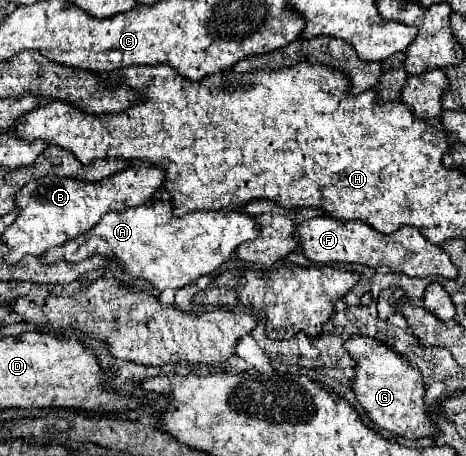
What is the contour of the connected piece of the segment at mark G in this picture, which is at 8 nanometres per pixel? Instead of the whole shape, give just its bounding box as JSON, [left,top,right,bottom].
[344,337,438,439]

